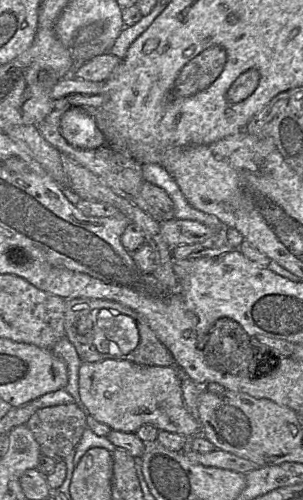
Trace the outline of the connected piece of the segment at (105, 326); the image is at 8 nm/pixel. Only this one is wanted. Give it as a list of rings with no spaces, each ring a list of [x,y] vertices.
[[[98,310],[94,333],[98,333],[98,329],[109,341],[107,346],[96,347],[99,352],[128,354],[138,345],[139,333],[134,319],[118,311]]]

